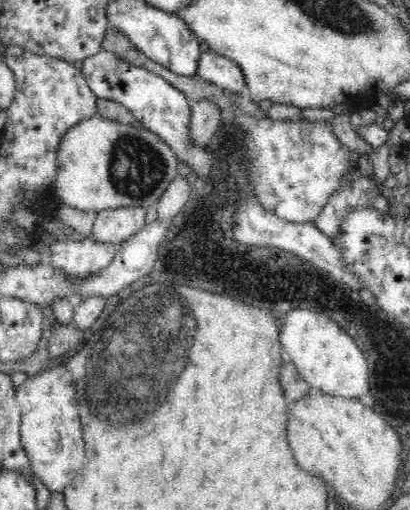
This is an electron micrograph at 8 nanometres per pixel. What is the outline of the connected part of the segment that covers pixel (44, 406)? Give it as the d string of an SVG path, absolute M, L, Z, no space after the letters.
M64 365L52 366L28 377L16 391L16 400L20 403L22 413L21 445L30 459L33 473L52 493L63 492L86 462L75 394L71 372Z

